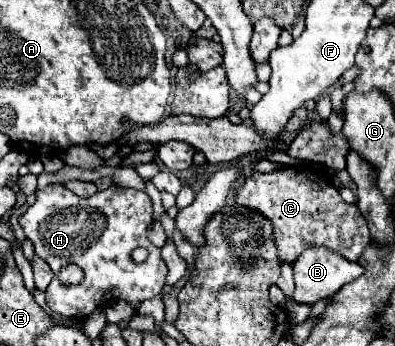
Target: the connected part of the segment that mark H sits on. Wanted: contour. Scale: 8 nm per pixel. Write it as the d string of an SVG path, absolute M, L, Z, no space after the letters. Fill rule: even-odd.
M53 183L35 191L35 203L19 217L25 237L33 243L35 255L41 257L57 275L61 267L73 263L85 273L79 285L65 285L53 279L47 287L47 303L53 313L63 319L85 319L109 301L121 299L135 311L141 301L157 297L165 287L167 265L161 251L147 239L147 227L153 223L153 205L147 193L112 184L93 197L77 197L63 183ZM135 247L149 249L145 263L135 263L131 251Z

